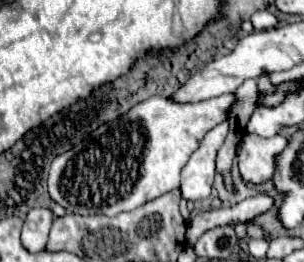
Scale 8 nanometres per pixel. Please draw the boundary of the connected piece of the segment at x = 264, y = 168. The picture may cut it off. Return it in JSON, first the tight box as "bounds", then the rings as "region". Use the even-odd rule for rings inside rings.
{"bounds":[237,133,287,183],"region":[[[247,133],[239,145],[237,159],[241,177],[247,183],[263,183],[269,181],[275,167],[275,155],[283,151],[287,145],[287,137],[275,135],[271,139],[263,139],[259,135]]]}

